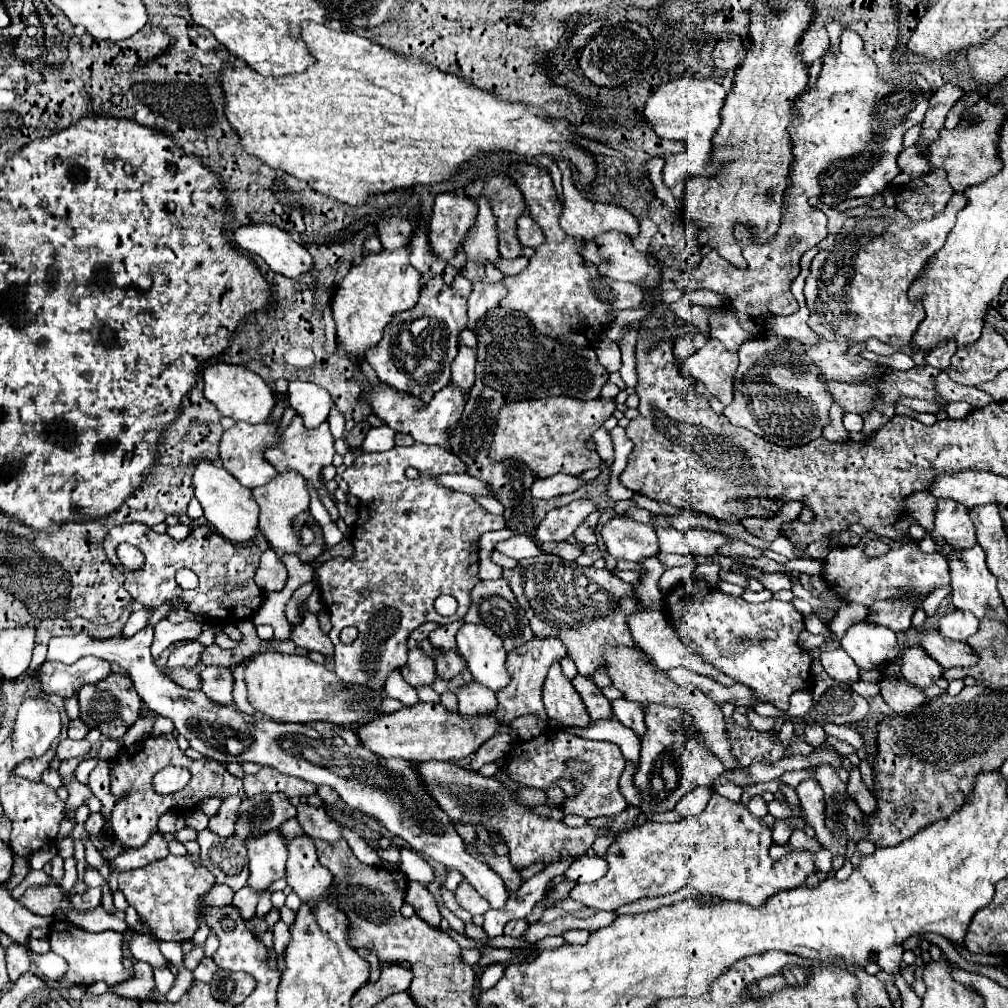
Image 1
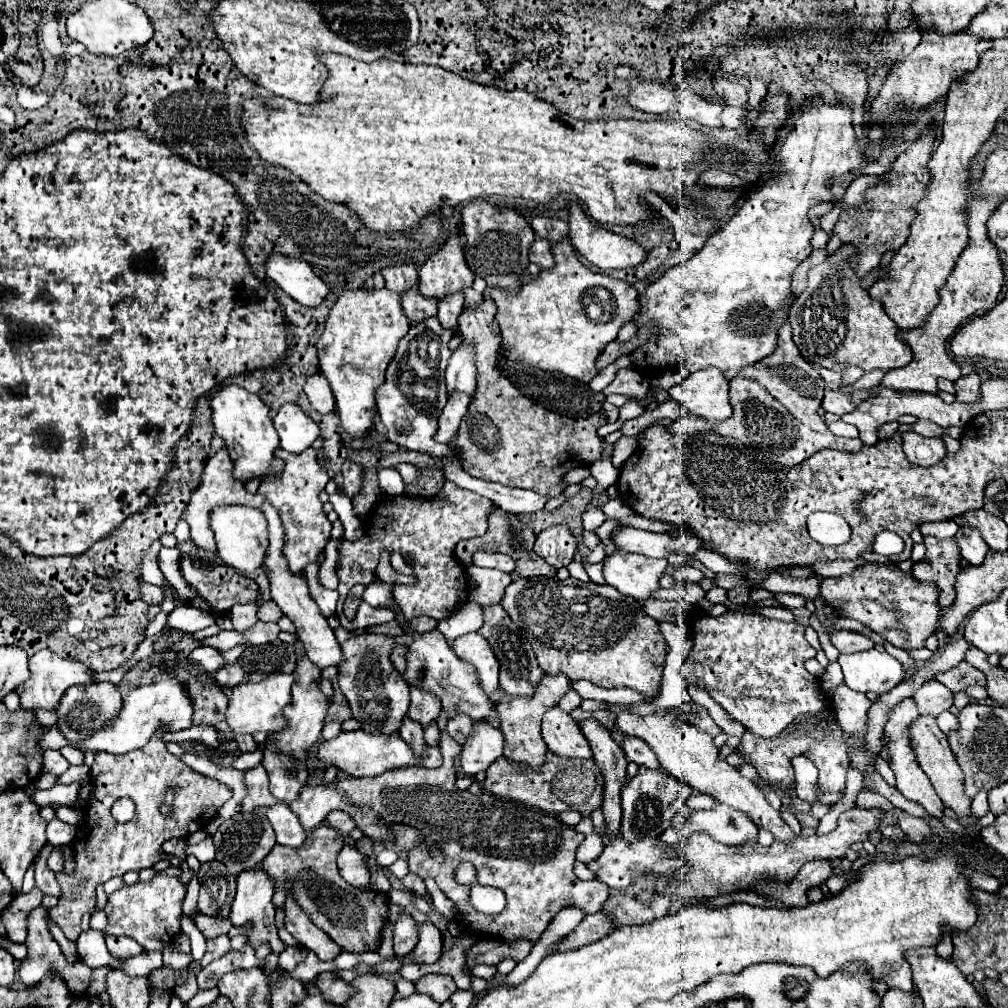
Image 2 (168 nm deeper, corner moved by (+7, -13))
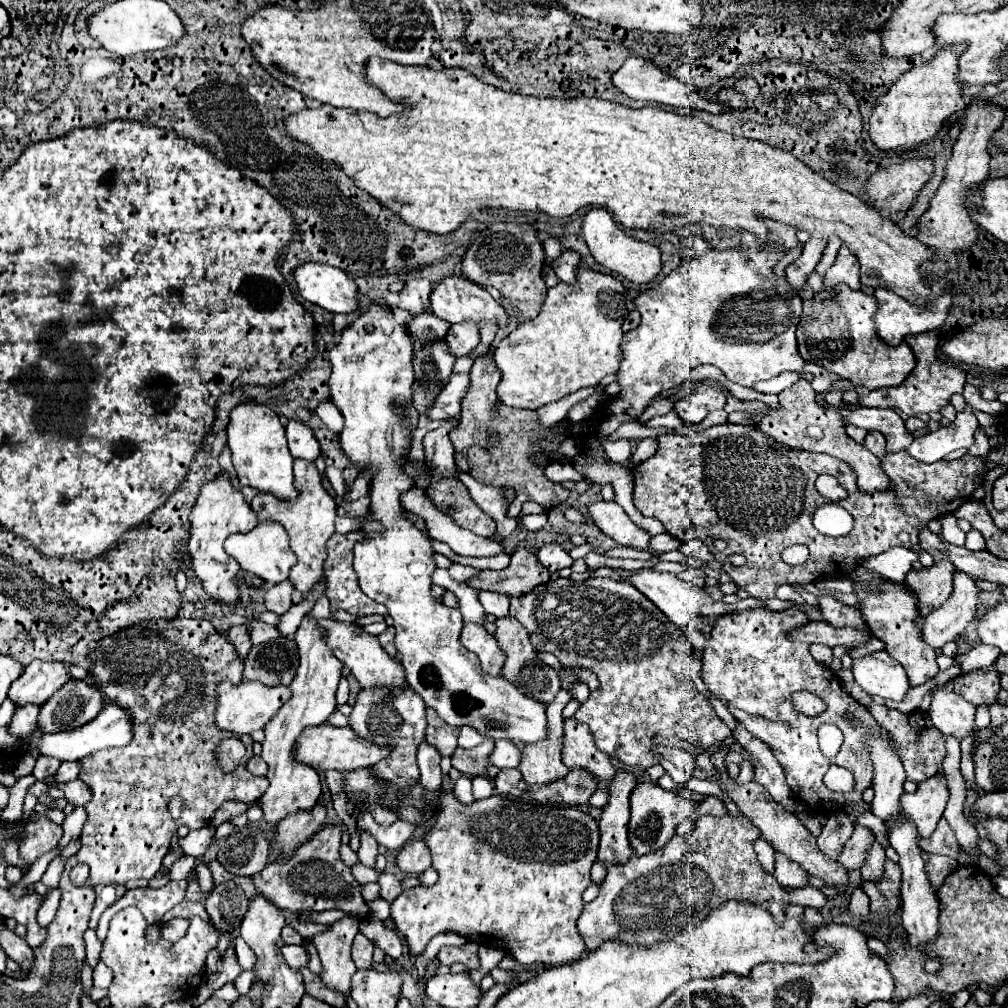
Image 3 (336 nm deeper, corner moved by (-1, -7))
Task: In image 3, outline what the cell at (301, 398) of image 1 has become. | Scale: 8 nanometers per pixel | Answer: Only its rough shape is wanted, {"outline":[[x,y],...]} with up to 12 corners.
{"outline":[[290,420],[286,438],[292,458],[316,462],[320,444],[302,422]]}

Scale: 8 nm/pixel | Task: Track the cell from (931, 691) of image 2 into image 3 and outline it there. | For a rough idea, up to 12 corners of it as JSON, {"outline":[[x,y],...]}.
{"outline":[[952,690],[932,692],[928,712],[944,736],[978,730],[976,708]]}

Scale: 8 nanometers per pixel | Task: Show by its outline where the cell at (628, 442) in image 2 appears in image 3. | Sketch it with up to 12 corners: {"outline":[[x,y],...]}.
{"outline":[[670,410],[664,416],[654,416],[646,422],[652,428],[678,428],[684,422]]}

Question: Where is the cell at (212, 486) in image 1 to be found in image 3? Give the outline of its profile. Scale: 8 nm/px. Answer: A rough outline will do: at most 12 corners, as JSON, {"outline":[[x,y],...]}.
{"outline":[[276,522],[230,536],[226,552],[264,584],[288,578],[296,556]]}

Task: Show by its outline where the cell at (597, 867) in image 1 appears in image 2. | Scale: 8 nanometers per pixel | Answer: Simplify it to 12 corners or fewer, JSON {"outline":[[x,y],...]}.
{"outline":[[562,908],[532,946],[528,958],[506,976],[516,984],[538,966],[548,948],[578,928],[584,910]]}

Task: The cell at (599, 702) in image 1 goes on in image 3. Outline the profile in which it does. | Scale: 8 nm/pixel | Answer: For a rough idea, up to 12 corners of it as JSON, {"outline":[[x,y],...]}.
{"outline":[[618,770],[600,818],[598,860],[630,860],[630,792],[636,778]]}

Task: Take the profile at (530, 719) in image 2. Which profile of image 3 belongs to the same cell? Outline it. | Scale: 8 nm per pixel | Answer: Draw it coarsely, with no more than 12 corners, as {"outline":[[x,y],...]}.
{"outline":[[568,690],[548,704],[548,744],[522,748],[526,784],[568,774],[560,754]]}

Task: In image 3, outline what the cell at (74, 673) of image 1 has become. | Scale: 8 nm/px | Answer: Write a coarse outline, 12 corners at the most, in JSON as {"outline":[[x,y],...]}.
{"outline":[[34,660],[12,682],[16,706],[44,704],[70,680],[62,662]]}

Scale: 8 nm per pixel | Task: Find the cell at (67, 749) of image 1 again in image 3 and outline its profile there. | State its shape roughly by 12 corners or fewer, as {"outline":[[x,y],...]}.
{"outline":[[40,756],[32,770],[36,780],[52,776],[60,762]]}

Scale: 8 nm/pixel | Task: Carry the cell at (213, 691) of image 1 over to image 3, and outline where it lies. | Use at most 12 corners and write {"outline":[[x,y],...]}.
{"outline":[[106,704],[92,722],[46,734],[40,756],[80,760],[132,740],[132,720]]}

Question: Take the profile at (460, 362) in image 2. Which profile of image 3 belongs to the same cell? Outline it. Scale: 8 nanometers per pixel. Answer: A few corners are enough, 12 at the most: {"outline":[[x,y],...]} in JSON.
{"outline":[[452,374],[446,388],[428,408],[428,420],[460,412],[468,374]]}

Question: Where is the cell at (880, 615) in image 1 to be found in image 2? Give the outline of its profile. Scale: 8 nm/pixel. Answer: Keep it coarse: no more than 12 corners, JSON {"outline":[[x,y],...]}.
{"outline":[[838,630],[830,642],[838,652],[860,652],[874,648],[866,634]]}

